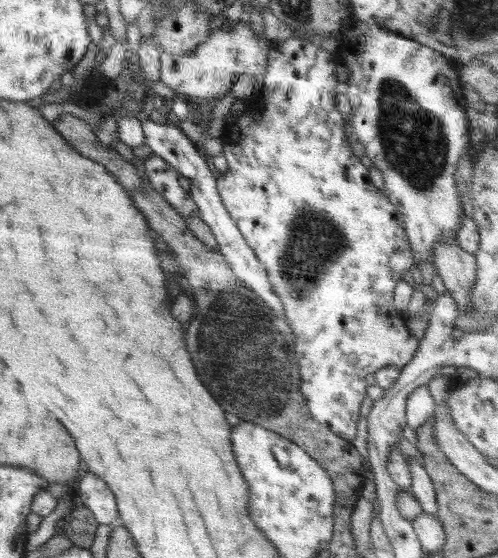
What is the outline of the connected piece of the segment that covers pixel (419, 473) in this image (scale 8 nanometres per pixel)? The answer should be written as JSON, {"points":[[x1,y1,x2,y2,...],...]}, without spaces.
{"points":[[406,455,405,458,407,459,412,477,412,484,409,487,409,491,412,495,415,495,425,513,435,516,438,510,435,493,436,489,434,488,428,473,421,465,420,460,416,460]]}

